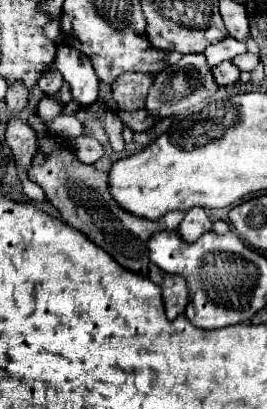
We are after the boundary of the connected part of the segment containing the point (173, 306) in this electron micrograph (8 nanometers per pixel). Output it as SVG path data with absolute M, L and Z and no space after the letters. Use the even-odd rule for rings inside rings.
M157 266L149 268L149 278L163 290L163 304L167 310L167 318L175 320L189 302L189 290L185 278L179 274L167 274Z

